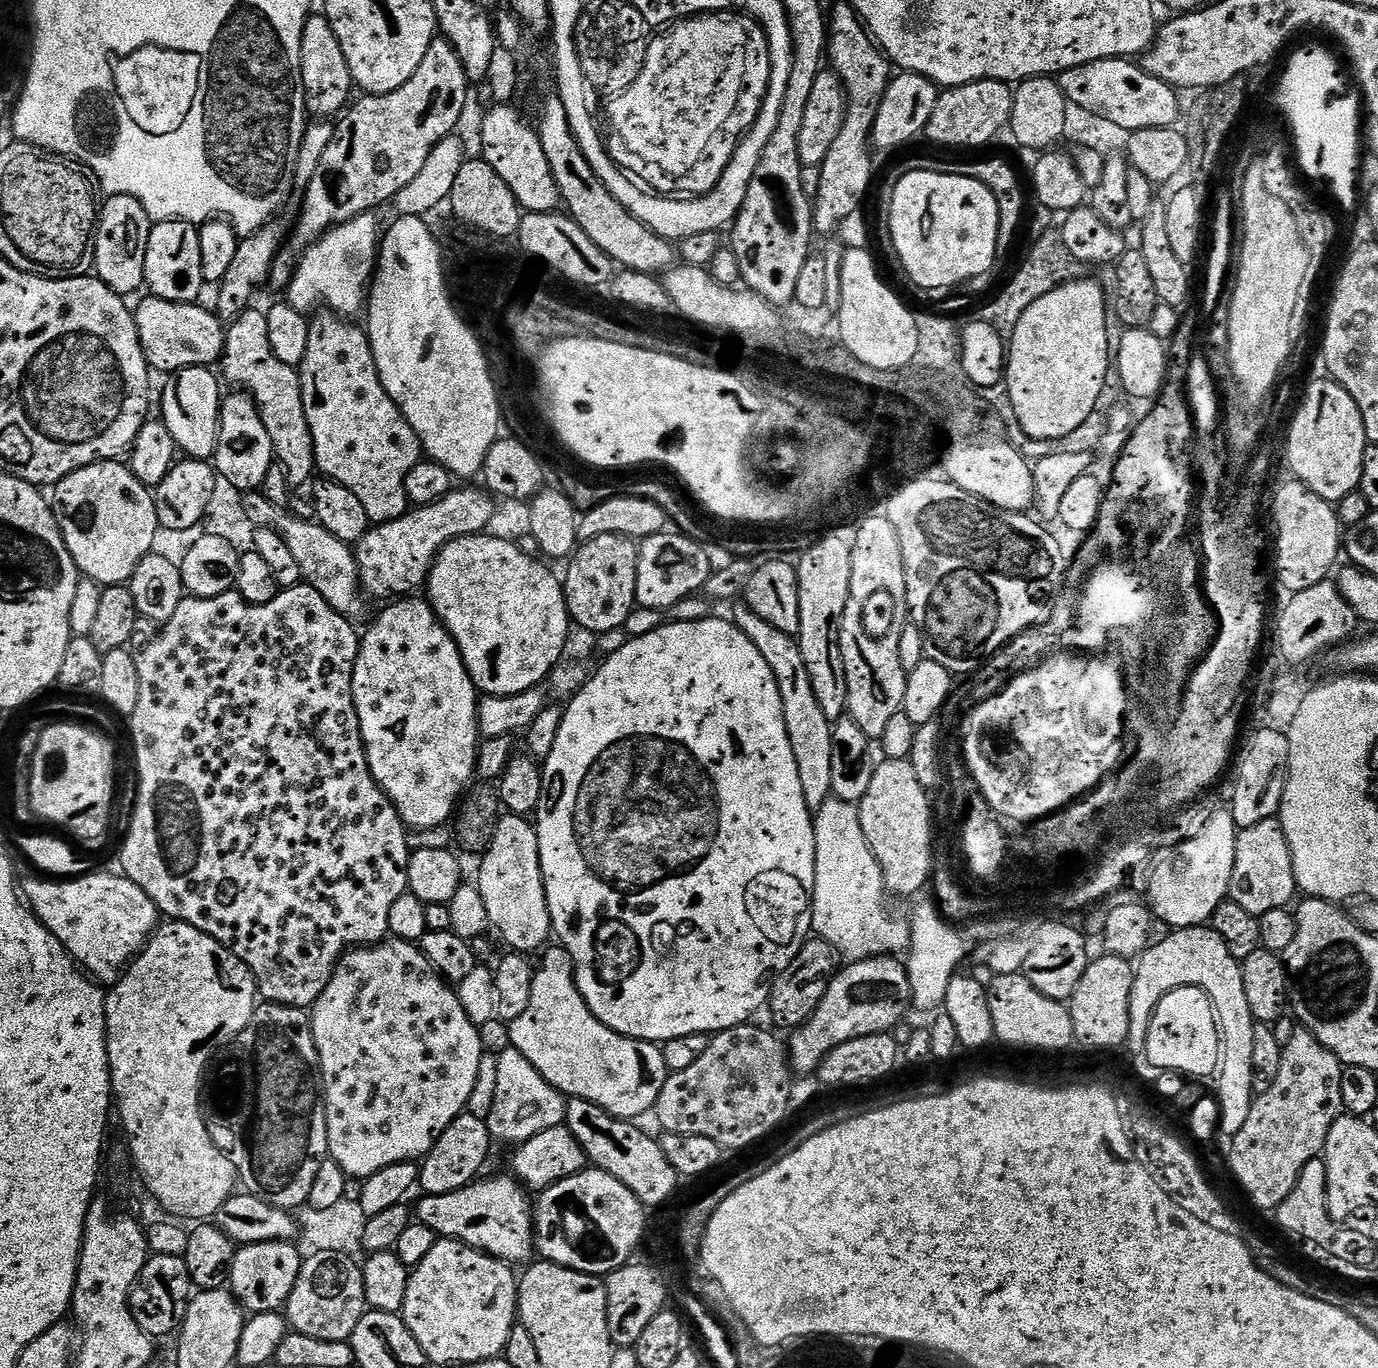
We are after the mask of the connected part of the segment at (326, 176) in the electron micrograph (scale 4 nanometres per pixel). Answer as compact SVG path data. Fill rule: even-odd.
M443 38L430 42L430 50L426 50L426 58L422 58L422 66L398 90L381 96L361 95L339 117L335 125L333 141L330 142L318 162L317 173L313 180L303 189L304 205L300 208L300 221L296 224L296 233L292 236L292 248L296 254L303 253L312 247L326 232L332 231L337 224L344 224L355 216L371 213L379 204L395 201L418 174L422 174L422 166L426 166L426 158L447 136L457 131L460 119L464 116L464 107L468 104L468 87L470 81L466 70L462 70L462 62L458 54L454 54L454 46Z

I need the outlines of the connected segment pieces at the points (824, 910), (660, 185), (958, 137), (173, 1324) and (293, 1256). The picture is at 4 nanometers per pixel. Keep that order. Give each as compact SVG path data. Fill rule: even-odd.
M830 799L821 808L815 809L814 823L816 826L816 885L812 891L810 909L812 932L819 939L830 942L848 962L903 953L912 943L912 926L905 917L903 920L902 917L895 916L891 906L888 905L890 893L884 881L884 871L866 842L866 834L862 834L859 807L845 800Z
M724 16L724 24L740 26L740 28L744 28L744 32L746 32L746 26L748 28L754 26L756 32L760 34L760 36L748 34L744 38L744 46L742 46L745 58L744 69L742 69L743 84L739 94L739 101L736 104L736 110L720 125L717 125L716 131L712 133L707 144L704 144L704 148L701 149L700 156L697 156L696 160L693 160L693 164L685 168L684 172L670 172L667 168L660 167L660 164L656 164L656 161L645 159L640 153L632 157L632 169L635 174L646 182L651 191L659 195L674 196L683 194L686 196L697 196L711 192L717 182L720 181L721 174L724 173L729 159L735 152L735 147L746 134L746 124L743 124L743 111L746 112L752 107L752 109L758 110L764 104L764 99L768 95L769 78L772 73L772 48L765 36L765 32L760 24L749 16ZM753 92L754 98L752 99L750 95Z
M979 80L977 83L968 83L962 85L962 87L954 87L950 89L945 89L939 96L939 100L936 104L936 108L934 109L934 113L932 114L932 118L929 120L928 127L926 129L926 136L936 144L940 146L948 146L950 150L960 150L956 148L978 148L980 146L984 146L990 143L1004 128L1011 123L1012 112L1013 112L1013 87L1007 82L1003 80Z
M162 1254L149 1255L142 1266L140 1277L130 1286L127 1293L128 1309L132 1311L134 1322L147 1336L159 1338L180 1331L180 1325L186 1318L188 1304L194 1297L194 1285L190 1278L190 1269L184 1257Z
M275 1240L237 1247L234 1262L228 1271L228 1284L245 1313L279 1312L287 1305L290 1290L294 1290L294 1282L298 1282L302 1263L302 1255L296 1246L290 1240Z

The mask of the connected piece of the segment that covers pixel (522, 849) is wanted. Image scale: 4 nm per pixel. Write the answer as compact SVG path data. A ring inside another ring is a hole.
M501 815L492 844L481 860L484 861L480 864L478 887L482 902L486 902L489 925L500 931L501 938L509 944L508 948L513 953L531 954L535 948L543 949L549 943L548 936L550 940L553 930L535 827L525 817Z

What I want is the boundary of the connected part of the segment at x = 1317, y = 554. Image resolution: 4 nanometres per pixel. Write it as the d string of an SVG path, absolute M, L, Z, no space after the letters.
M1293 482L1284 484L1272 500L1272 520L1276 523L1274 532L1274 568L1288 580L1297 580L1300 588L1309 588L1329 579L1332 567L1337 567L1336 559L1342 556L1342 525L1336 517L1335 507L1318 494L1314 494L1305 484Z

